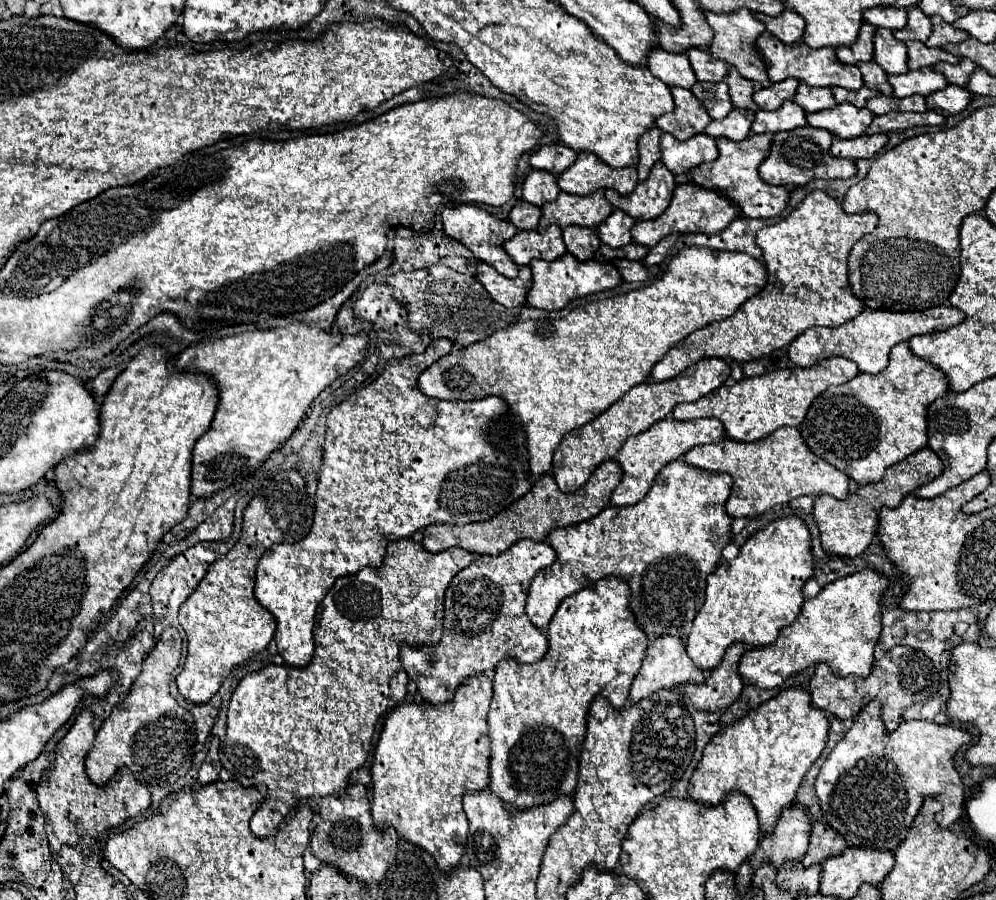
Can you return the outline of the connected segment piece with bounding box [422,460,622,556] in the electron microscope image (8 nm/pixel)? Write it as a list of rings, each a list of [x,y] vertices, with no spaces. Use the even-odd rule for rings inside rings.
[[[606,460],[592,472],[590,480],[580,490],[566,494],[566,492],[560,492],[552,474],[542,474],[532,484],[532,488],[524,494],[524,498],[512,502],[508,508],[504,508],[504,512],[498,512],[494,518],[490,518],[486,522],[474,522],[474,524],[466,524],[466,526],[448,526],[448,524],[428,526],[424,530],[422,546],[432,554],[444,552],[452,546],[460,546],[472,554],[496,556],[496,554],[506,552],[514,542],[524,540],[524,538],[542,542],[550,530],[584,522],[588,518],[596,516],[600,510],[604,510],[604,506],[608,506],[612,490],[618,486],[620,478],[622,478],[620,464],[614,460]]]

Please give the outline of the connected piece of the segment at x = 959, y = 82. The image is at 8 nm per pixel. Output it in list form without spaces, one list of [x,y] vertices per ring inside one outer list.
[[[964,58],[962,62],[958,64],[948,64],[948,62],[940,62],[940,64],[934,64],[932,68],[936,68],[938,72],[942,72],[950,84],[956,84],[956,86],[966,86],[968,84],[968,78],[970,74],[974,72],[976,68],[976,62],[974,60],[968,60]]]

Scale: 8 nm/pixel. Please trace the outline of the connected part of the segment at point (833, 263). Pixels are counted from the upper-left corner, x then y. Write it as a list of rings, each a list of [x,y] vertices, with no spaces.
[[[810,192],[788,218],[756,234],[756,244],[762,248],[762,260],[768,270],[764,290],[746,300],[732,318],[712,322],[680,340],[652,368],[650,380],[664,382],[674,378],[700,358],[716,356],[750,362],[790,344],[812,326],[840,326],[858,316],[862,302],[850,290],[846,262],[852,246],[864,234],[870,234],[876,224],[878,216],[872,212],[846,214],[826,192]]]

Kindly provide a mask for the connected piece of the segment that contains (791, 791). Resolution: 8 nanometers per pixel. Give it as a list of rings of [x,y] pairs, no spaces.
[[[798,688],[782,690],[776,698],[760,704],[758,708],[750,710],[742,720],[728,726],[724,732],[716,734],[712,742],[706,746],[704,756],[694,770],[690,784],[688,784],[688,798],[704,804],[704,806],[718,806],[722,804],[728,794],[742,792],[750,798],[752,806],[758,814],[758,824],[762,834],[770,834],[776,826],[776,820],[784,808],[794,806],[798,788],[810,770],[810,766],[818,760],[828,740],[828,720],[822,710],[816,710],[810,706],[810,694]]]

